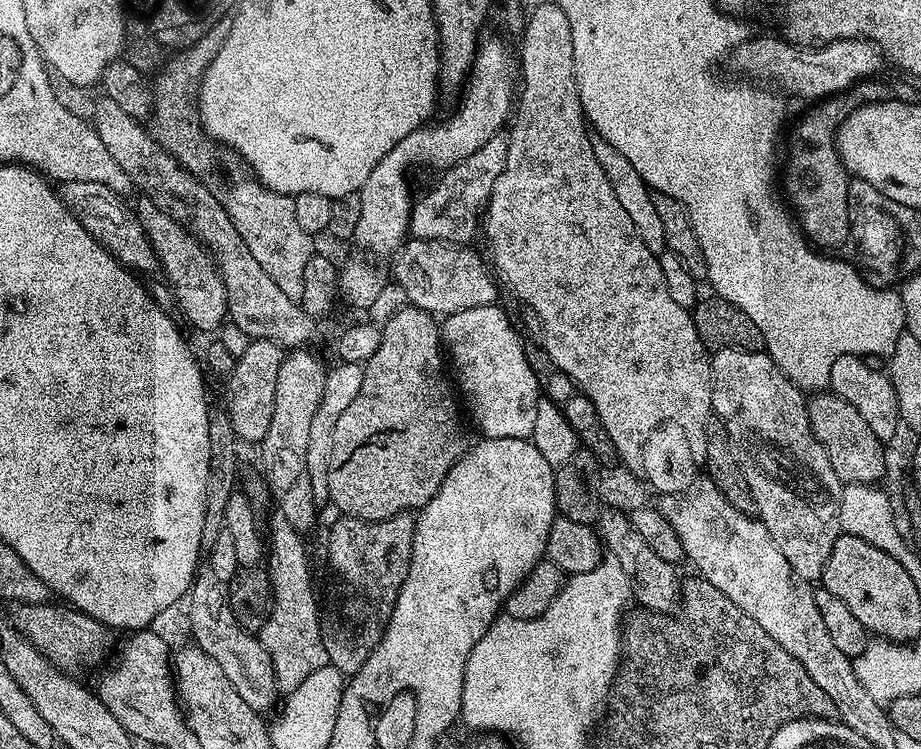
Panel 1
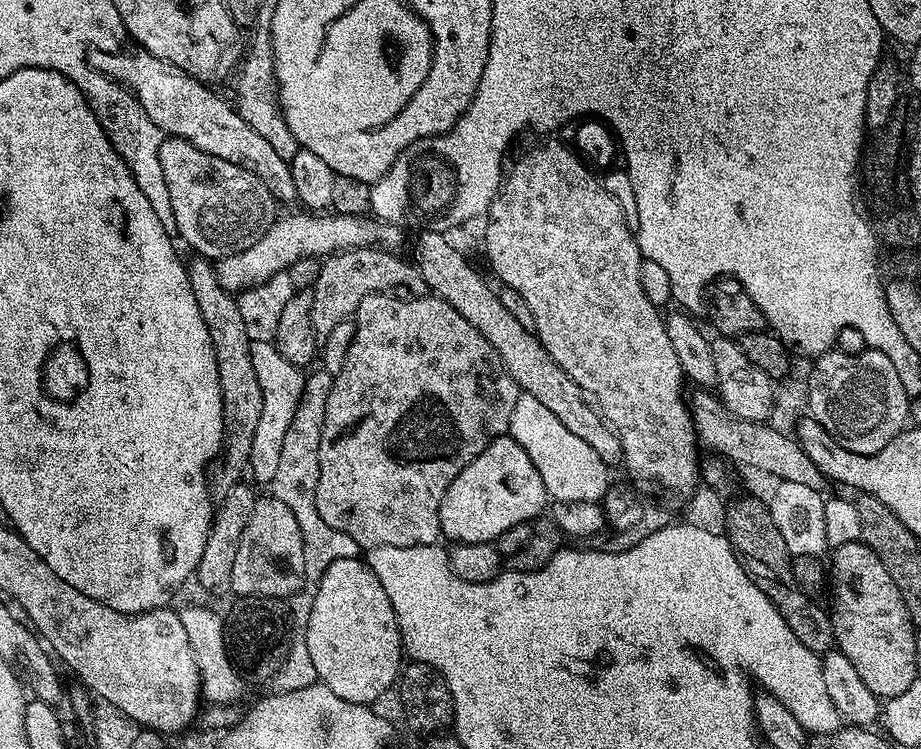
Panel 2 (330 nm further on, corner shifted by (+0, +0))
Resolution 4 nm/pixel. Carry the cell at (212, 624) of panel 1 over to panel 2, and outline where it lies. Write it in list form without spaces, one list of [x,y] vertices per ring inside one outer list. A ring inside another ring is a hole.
[[[199,254],[191,258],[193,260],[189,259],[186,264],[190,290],[194,290],[194,298],[198,298],[198,310],[202,314],[202,322],[206,322],[206,330],[214,346],[214,358],[218,362],[218,382],[222,390],[222,442],[220,452],[208,465],[208,493],[212,495],[213,501],[218,502],[226,498],[227,492],[241,483],[249,471],[250,450],[254,446],[254,433],[262,414],[262,386],[258,386],[258,374],[254,374],[254,362],[250,362],[252,342],[247,338],[237,297],[227,292],[222,282],[218,282],[213,261]]]

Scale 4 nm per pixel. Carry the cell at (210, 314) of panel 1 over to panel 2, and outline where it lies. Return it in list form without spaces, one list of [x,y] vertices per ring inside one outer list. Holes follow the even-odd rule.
[[[168,136],[160,147],[160,157],[162,158],[162,175],[166,177],[166,187],[170,189],[170,206],[174,206],[174,222],[179,239],[184,239],[193,249],[193,253],[199,254],[213,262],[220,260],[223,256],[238,254],[266,230],[278,219],[278,202],[266,190],[266,186],[250,170],[242,170],[242,166],[234,166],[234,162],[226,162],[214,154],[206,154],[198,150],[185,140],[179,140],[176,136]]]

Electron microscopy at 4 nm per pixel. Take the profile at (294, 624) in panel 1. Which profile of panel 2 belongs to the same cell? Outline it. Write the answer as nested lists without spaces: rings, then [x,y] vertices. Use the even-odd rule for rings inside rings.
[[[326,371],[308,372],[305,375],[305,386],[302,390],[301,400],[298,402],[294,418],[291,419],[290,426],[287,427],[286,438],[283,439],[282,450],[279,452],[278,474],[274,474],[270,485],[271,495],[278,498],[278,502],[286,502],[290,506],[290,511],[294,513],[294,519],[298,521],[298,530],[302,530],[302,554],[306,558],[306,570],[304,571],[304,584],[292,597],[290,597],[290,615],[292,620],[304,620],[310,622],[310,610],[314,610],[314,594],[318,594],[318,582],[322,574],[330,566],[330,562],[338,562],[338,558],[357,558],[361,555],[362,549],[350,534],[342,534],[342,530],[334,530],[334,526],[328,525],[318,514],[316,505],[316,487],[318,486],[318,454],[320,453],[320,443],[322,442],[322,426],[326,418],[326,398],[330,398],[330,386],[332,376]]]

